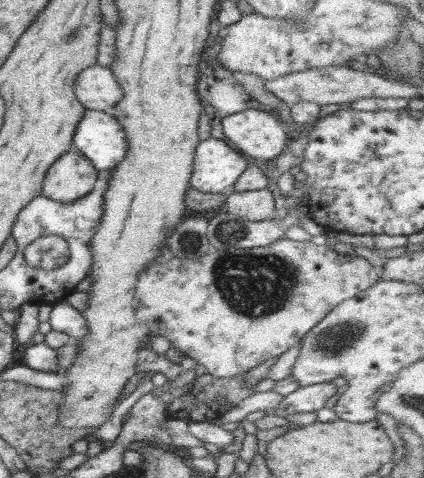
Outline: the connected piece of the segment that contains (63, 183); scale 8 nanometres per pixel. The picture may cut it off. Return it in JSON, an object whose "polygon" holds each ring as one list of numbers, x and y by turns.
{"polygon":[[72,148,48,168,42,196,60,204,79,201,91,193,98,179,97,172,79,150]]}

